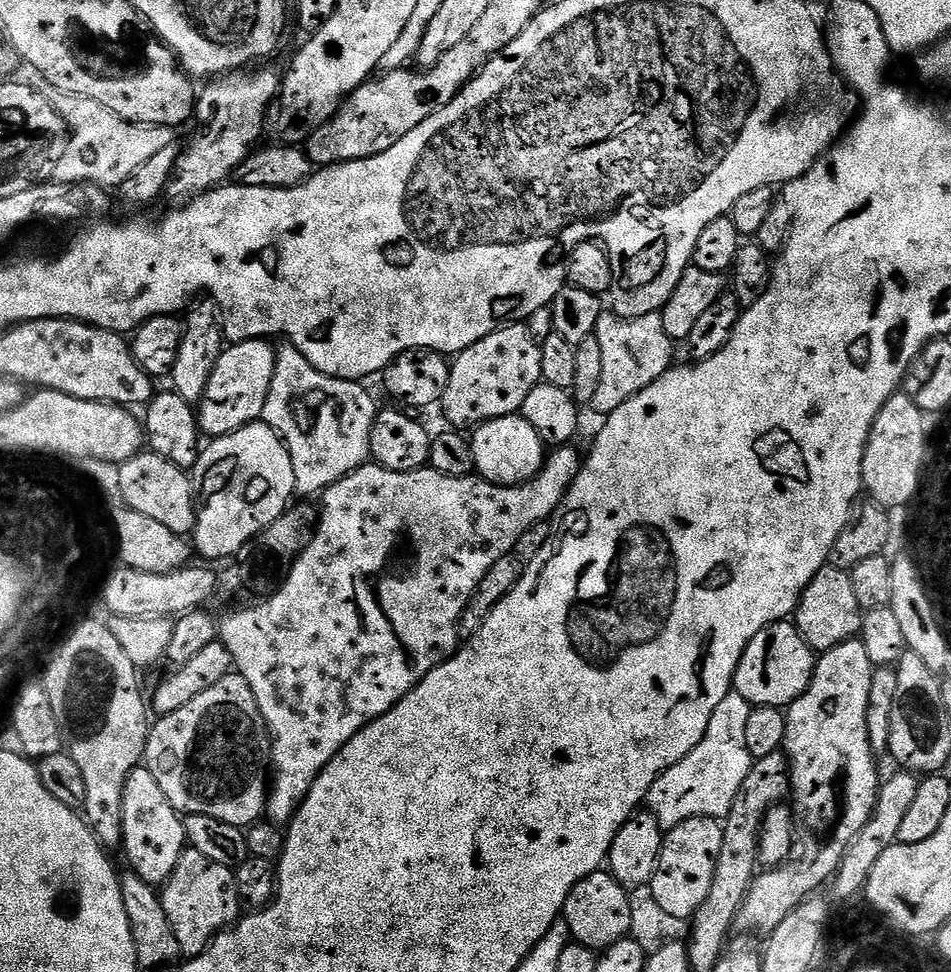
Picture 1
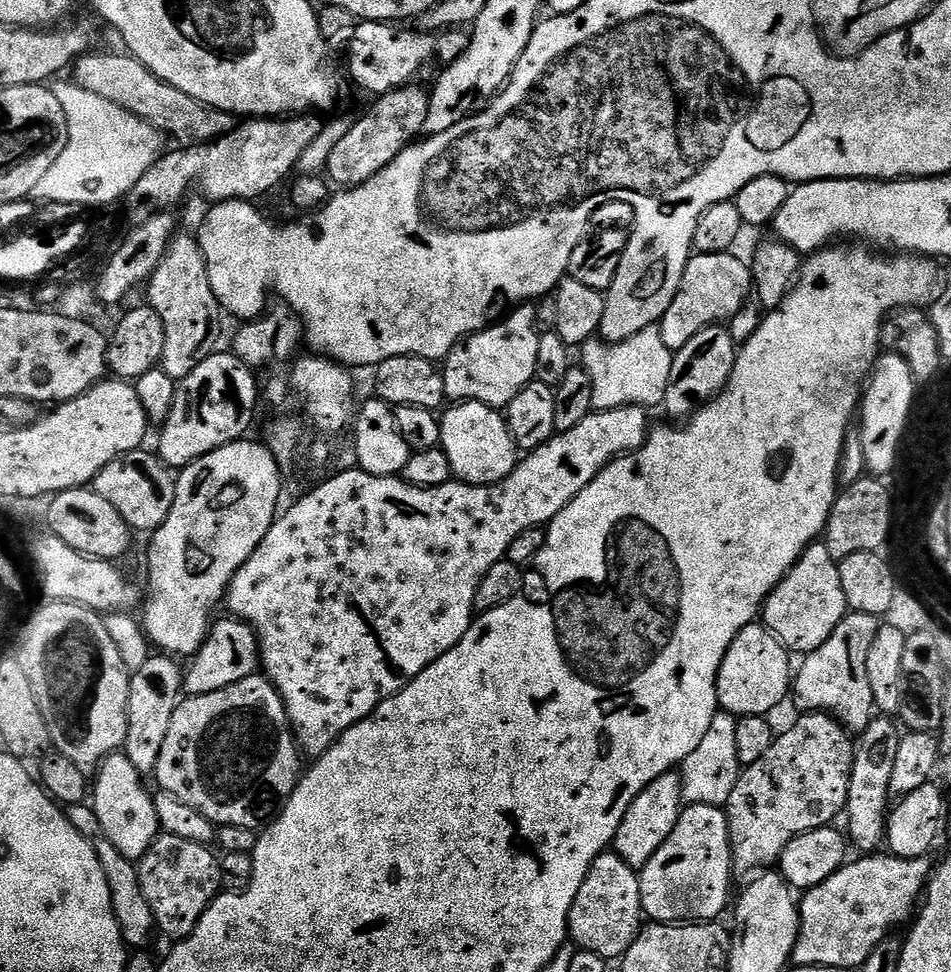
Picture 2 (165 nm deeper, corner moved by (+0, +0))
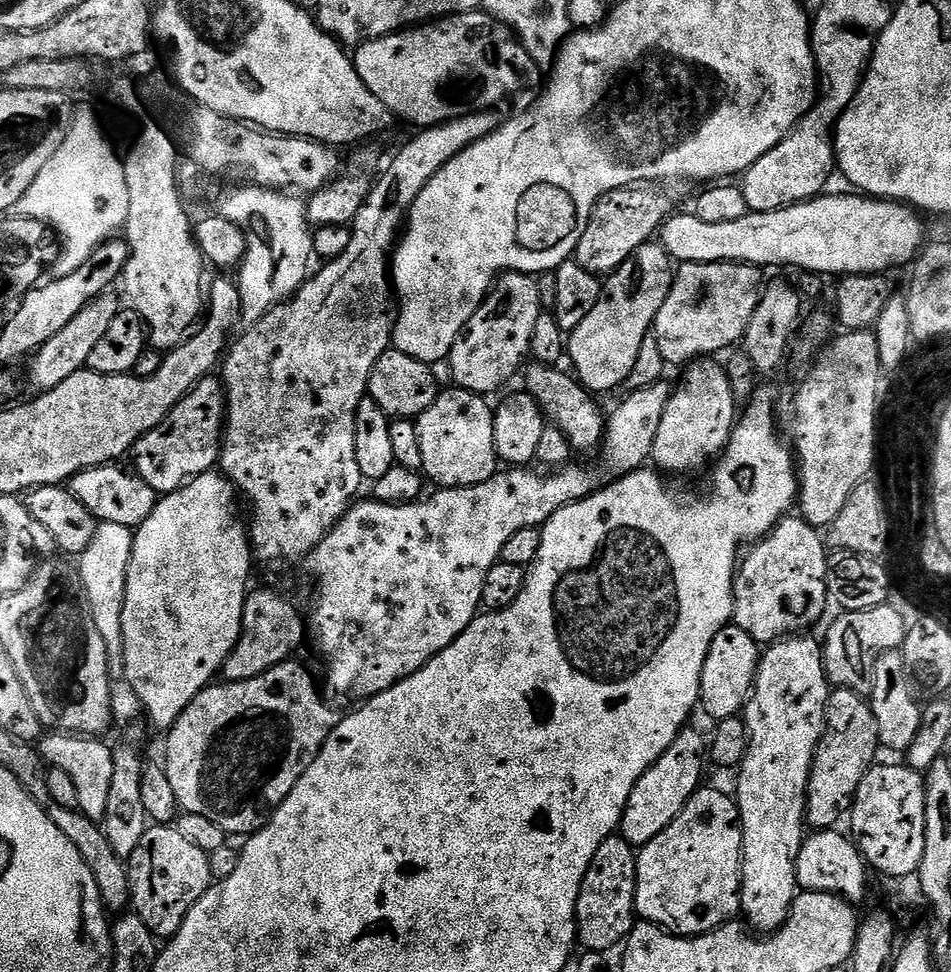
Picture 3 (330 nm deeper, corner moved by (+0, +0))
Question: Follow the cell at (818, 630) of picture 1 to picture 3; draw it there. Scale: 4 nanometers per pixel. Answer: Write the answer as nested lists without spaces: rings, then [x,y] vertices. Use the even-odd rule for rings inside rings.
[[[789,514],[781,518],[764,539],[755,541],[743,553],[739,561],[736,580],[732,584],[732,620],[735,627],[746,630],[746,634],[750,634],[750,638],[754,638],[757,644],[767,646],[785,634],[796,634],[807,629],[804,628],[807,624],[818,623],[823,618],[828,604],[830,605],[826,582],[828,553],[825,537],[799,515]]]

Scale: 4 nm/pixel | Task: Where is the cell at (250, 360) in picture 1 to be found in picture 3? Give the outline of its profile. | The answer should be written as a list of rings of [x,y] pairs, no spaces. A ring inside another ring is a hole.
[[[205,378],[170,410],[161,424],[154,426],[132,448],[131,467],[158,494],[178,490],[204,472],[213,471],[220,459],[220,441],[226,423],[224,385],[219,379]]]

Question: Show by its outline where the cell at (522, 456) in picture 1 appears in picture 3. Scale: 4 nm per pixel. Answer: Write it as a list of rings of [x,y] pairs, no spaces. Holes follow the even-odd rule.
[[[455,386],[449,389],[449,392],[448,389],[441,391],[434,403],[421,416],[415,417],[419,467],[423,475],[440,488],[465,488],[486,482],[498,471],[494,450],[494,408],[479,392]]]

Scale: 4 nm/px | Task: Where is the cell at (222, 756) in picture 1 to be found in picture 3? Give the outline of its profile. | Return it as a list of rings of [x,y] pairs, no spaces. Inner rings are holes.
[[[289,658],[283,660],[278,666],[266,670],[266,674],[258,674],[256,678],[213,682],[208,687],[203,688],[194,698],[194,702],[190,702],[190,706],[186,706],[186,710],[174,722],[174,726],[167,729],[168,745],[164,748],[162,767],[168,776],[170,786],[174,786],[176,803],[185,813],[193,812],[202,818],[210,818],[210,822],[222,826],[225,834],[237,832],[240,838],[244,838],[253,832],[259,832],[261,828],[267,825],[272,813],[276,811],[276,807],[287,798],[290,790],[294,790],[298,778],[302,778],[302,774],[306,774],[306,770],[312,765],[317,754],[320,753],[320,747],[326,742],[326,738],[331,732],[335,730],[337,723],[338,716],[335,716],[328,709],[328,704],[324,701],[323,694],[316,689],[316,682],[311,674],[296,661],[296,658]]]

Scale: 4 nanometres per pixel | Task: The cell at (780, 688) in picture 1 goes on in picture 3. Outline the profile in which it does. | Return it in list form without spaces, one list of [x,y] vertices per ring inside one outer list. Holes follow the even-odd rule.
[[[735,626],[724,628],[714,638],[714,642],[710,642],[710,650],[702,666],[700,704],[713,716],[713,721],[719,722],[737,715],[748,703],[752,683],[756,680],[756,671],[760,668],[761,655],[761,645],[750,638],[746,630]]]

